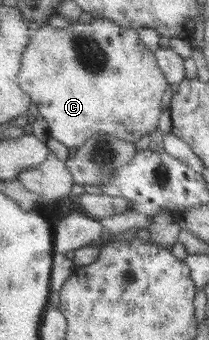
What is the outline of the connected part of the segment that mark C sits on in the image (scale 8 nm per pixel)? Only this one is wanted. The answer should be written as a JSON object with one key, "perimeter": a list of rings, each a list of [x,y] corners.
{"perimeter":[[[94,18],[91,23],[73,23],[59,28],[46,24],[33,32],[26,47],[19,73],[20,86],[29,93],[39,114],[48,124],[49,135],[66,148],[79,149],[95,133],[107,133],[125,141],[139,141],[141,137],[158,131],[162,118],[161,99],[169,83],[159,67],[155,52],[150,51],[136,29],[117,25],[115,21]]]}

